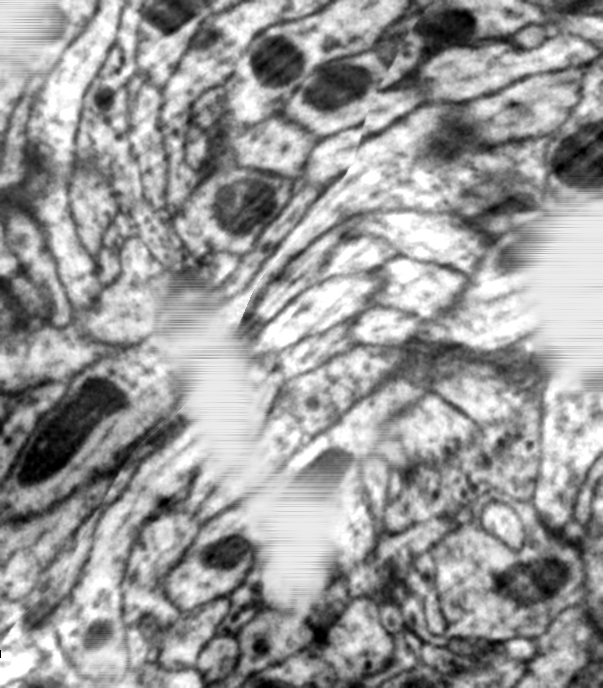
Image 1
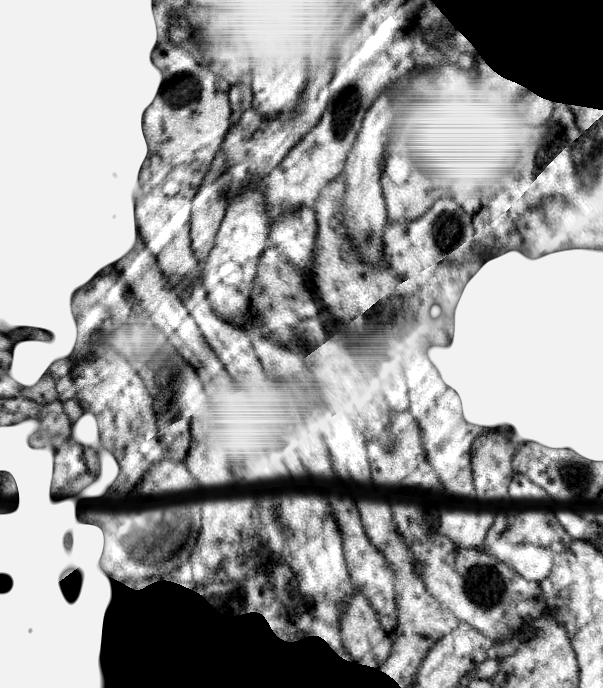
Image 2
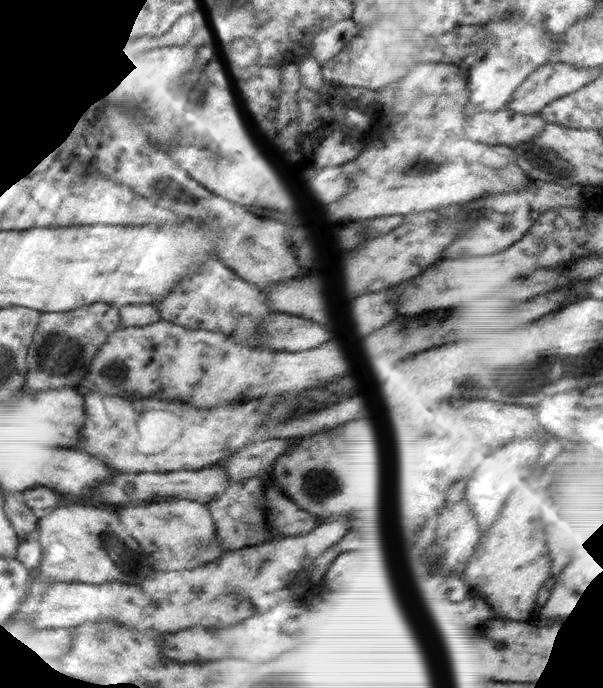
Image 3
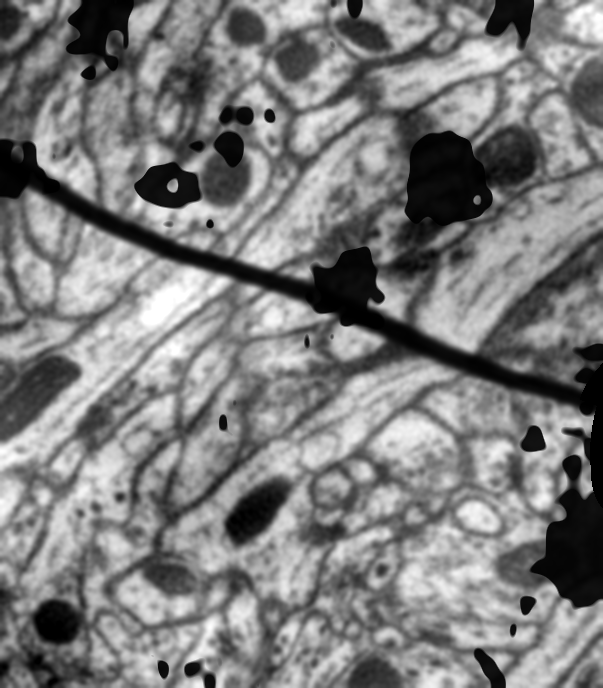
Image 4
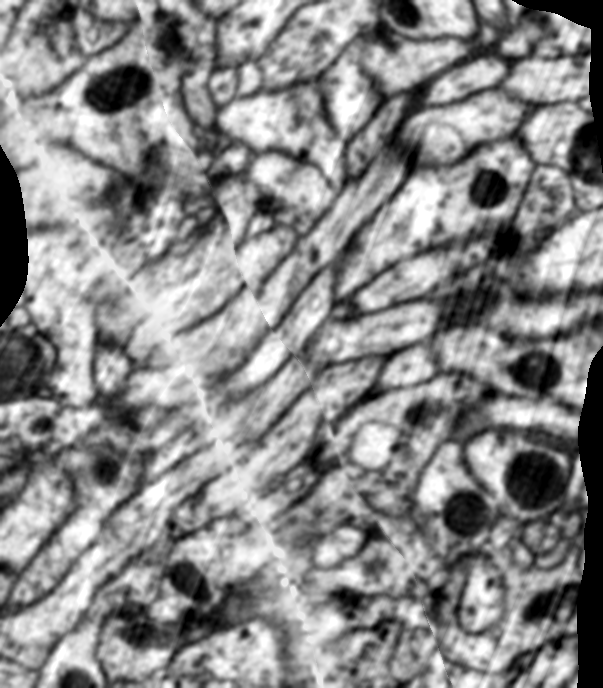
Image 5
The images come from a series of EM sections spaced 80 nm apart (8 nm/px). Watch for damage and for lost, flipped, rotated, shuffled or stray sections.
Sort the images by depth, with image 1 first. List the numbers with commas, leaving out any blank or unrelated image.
1, 4, 3, 2, 5

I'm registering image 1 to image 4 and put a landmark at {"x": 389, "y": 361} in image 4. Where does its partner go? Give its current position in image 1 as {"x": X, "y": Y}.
{"x": 430, "y": 349}

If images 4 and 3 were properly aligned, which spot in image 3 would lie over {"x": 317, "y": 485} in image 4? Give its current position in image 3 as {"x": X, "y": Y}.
{"x": 352, "y": 156}

